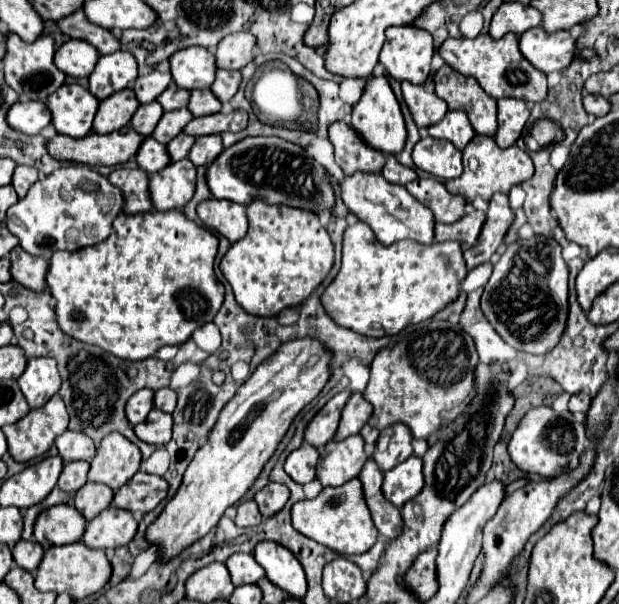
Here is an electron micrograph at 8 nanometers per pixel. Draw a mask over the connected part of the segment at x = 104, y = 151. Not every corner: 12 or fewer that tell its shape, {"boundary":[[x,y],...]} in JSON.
{"boundary":[[130,125],[46,141],[58,161],[126,163],[144,141]]}

